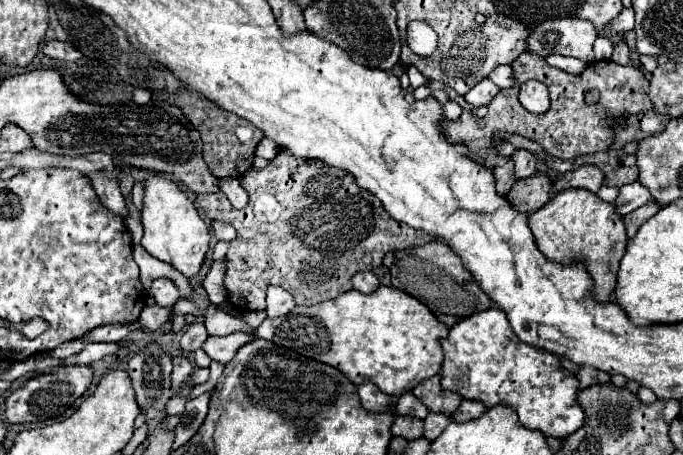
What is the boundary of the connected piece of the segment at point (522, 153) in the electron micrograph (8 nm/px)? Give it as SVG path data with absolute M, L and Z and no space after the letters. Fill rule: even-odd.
M517 148L513 152L511 160L515 164L515 178L527 178L527 176L531 176L537 170L535 168L535 164L537 164L535 156L529 150L525 150L525 148Z

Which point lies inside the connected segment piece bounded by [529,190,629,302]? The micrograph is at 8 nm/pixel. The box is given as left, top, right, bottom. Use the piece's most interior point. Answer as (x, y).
(575, 223)

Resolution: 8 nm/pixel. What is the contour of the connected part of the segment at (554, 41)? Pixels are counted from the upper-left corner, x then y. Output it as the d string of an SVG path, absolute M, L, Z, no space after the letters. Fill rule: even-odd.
M555 18L541 22L527 40L527 50L539 56L563 54L575 56L585 64L593 62L593 42L597 38L595 26L581 18Z

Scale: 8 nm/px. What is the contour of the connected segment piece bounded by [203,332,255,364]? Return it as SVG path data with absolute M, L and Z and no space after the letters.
M233 332L229 336L209 336L203 344L203 350L211 356L211 360L217 360L217 362L231 362L233 356L237 354L237 350L241 346L245 346L247 342L253 342L255 336L253 334L245 334L245 332Z

